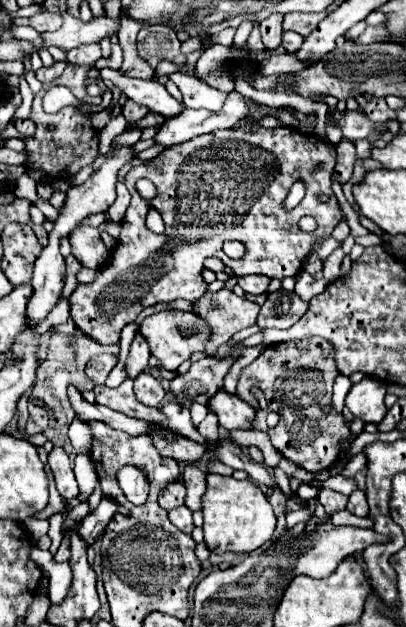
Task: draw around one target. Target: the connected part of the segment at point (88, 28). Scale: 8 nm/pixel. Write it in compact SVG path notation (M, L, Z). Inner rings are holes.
M65 16L63 28L57 32L43 32L41 40L47 46L57 46L63 50L71 50L81 44L93 44L99 42L103 36L111 36L119 30L119 26L107 18L99 18L95 22L79 22L71 16Z

